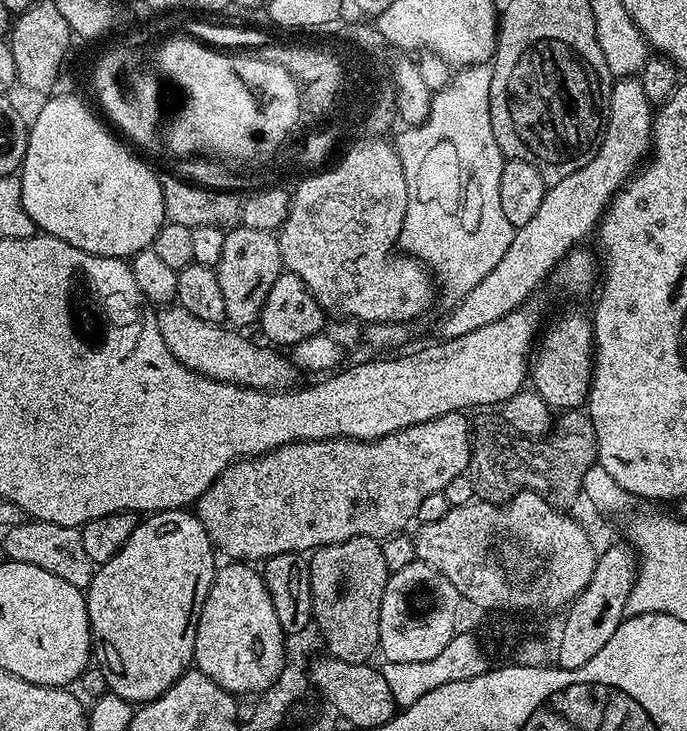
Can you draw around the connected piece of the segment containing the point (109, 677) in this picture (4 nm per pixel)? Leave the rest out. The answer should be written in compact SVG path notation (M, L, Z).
M173 510L171 512L153 512L145 515L137 523L134 534L130 534L130 538L122 546L122 550L118 550L118 554L114 554L114 558L110 558L97 567L96 573L92 575L92 581L90 581L86 589L88 624L92 627L92 639L95 641L94 660L106 678L109 693L124 699L125 702L133 706L148 704L154 698L166 694L166 690L170 690L170 686L174 686L174 682L178 682L178 678L193 667L192 651L194 650L196 627L198 626L200 611L206 602L206 594L216 577L218 567L216 559L218 559L218 553L212 547L212 539L206 534L206 530L202 526L202 522L197 518L195 511Z

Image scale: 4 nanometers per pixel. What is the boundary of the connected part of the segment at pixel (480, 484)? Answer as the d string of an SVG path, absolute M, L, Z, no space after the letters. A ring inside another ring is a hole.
M564 410L555 417L554 428L551 434L543 438L529 438L519 434L511 434L509 431L496 430L494 428L482 428L477 430L472 440L472 462L470 475L476 491L486 497L504 497L514 488L519 489L520 484L529 484L539 488L544 496L551 502L558 502L558 509L568 510L572 503L581 499L582 478L586 470L590 470L592 464L597 463L596 454L596 431L592 425L592 419L584 410Z

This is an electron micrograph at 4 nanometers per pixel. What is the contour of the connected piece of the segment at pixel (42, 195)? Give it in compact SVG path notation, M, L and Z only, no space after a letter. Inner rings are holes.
M56 96L53 100L48 100L41 106L40 113L36 116L36 121L31 121L28 129L26 154L24 155L23 165L18 172L20 185L22 186L22 206L26 206L26 214L30 214L30 218L34 218L37 229L39 229L41 233L58 238L70 246L78 246L78 250L86 250L90 254L131 258L135 256L136 253L141 252L142 249L150 248L155 236L159 234L160 228L166 223L163 191L160 189L161 177L152 173L151 170L131 152L130 149L132 148L129 147L127 143L124 143L125 145L119 144L119 142L104 129L105 121L101 119L100 116L99 118L76 96Z

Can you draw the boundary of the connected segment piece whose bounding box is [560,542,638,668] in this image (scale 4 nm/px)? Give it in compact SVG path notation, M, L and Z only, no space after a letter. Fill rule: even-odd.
M627 542L612 544L605 552L603 549L597 555L590 582L566 609L565 635L560 638L560 643L563 646L562 656L567 661L567 667L586 666L586 662L594 658L592 652L598 654L598 650L602 650L602 646L610 642L614 630L618 630L618 626L626 618L626 598L630 598L630 590L636 581L637 567L636 550Z

